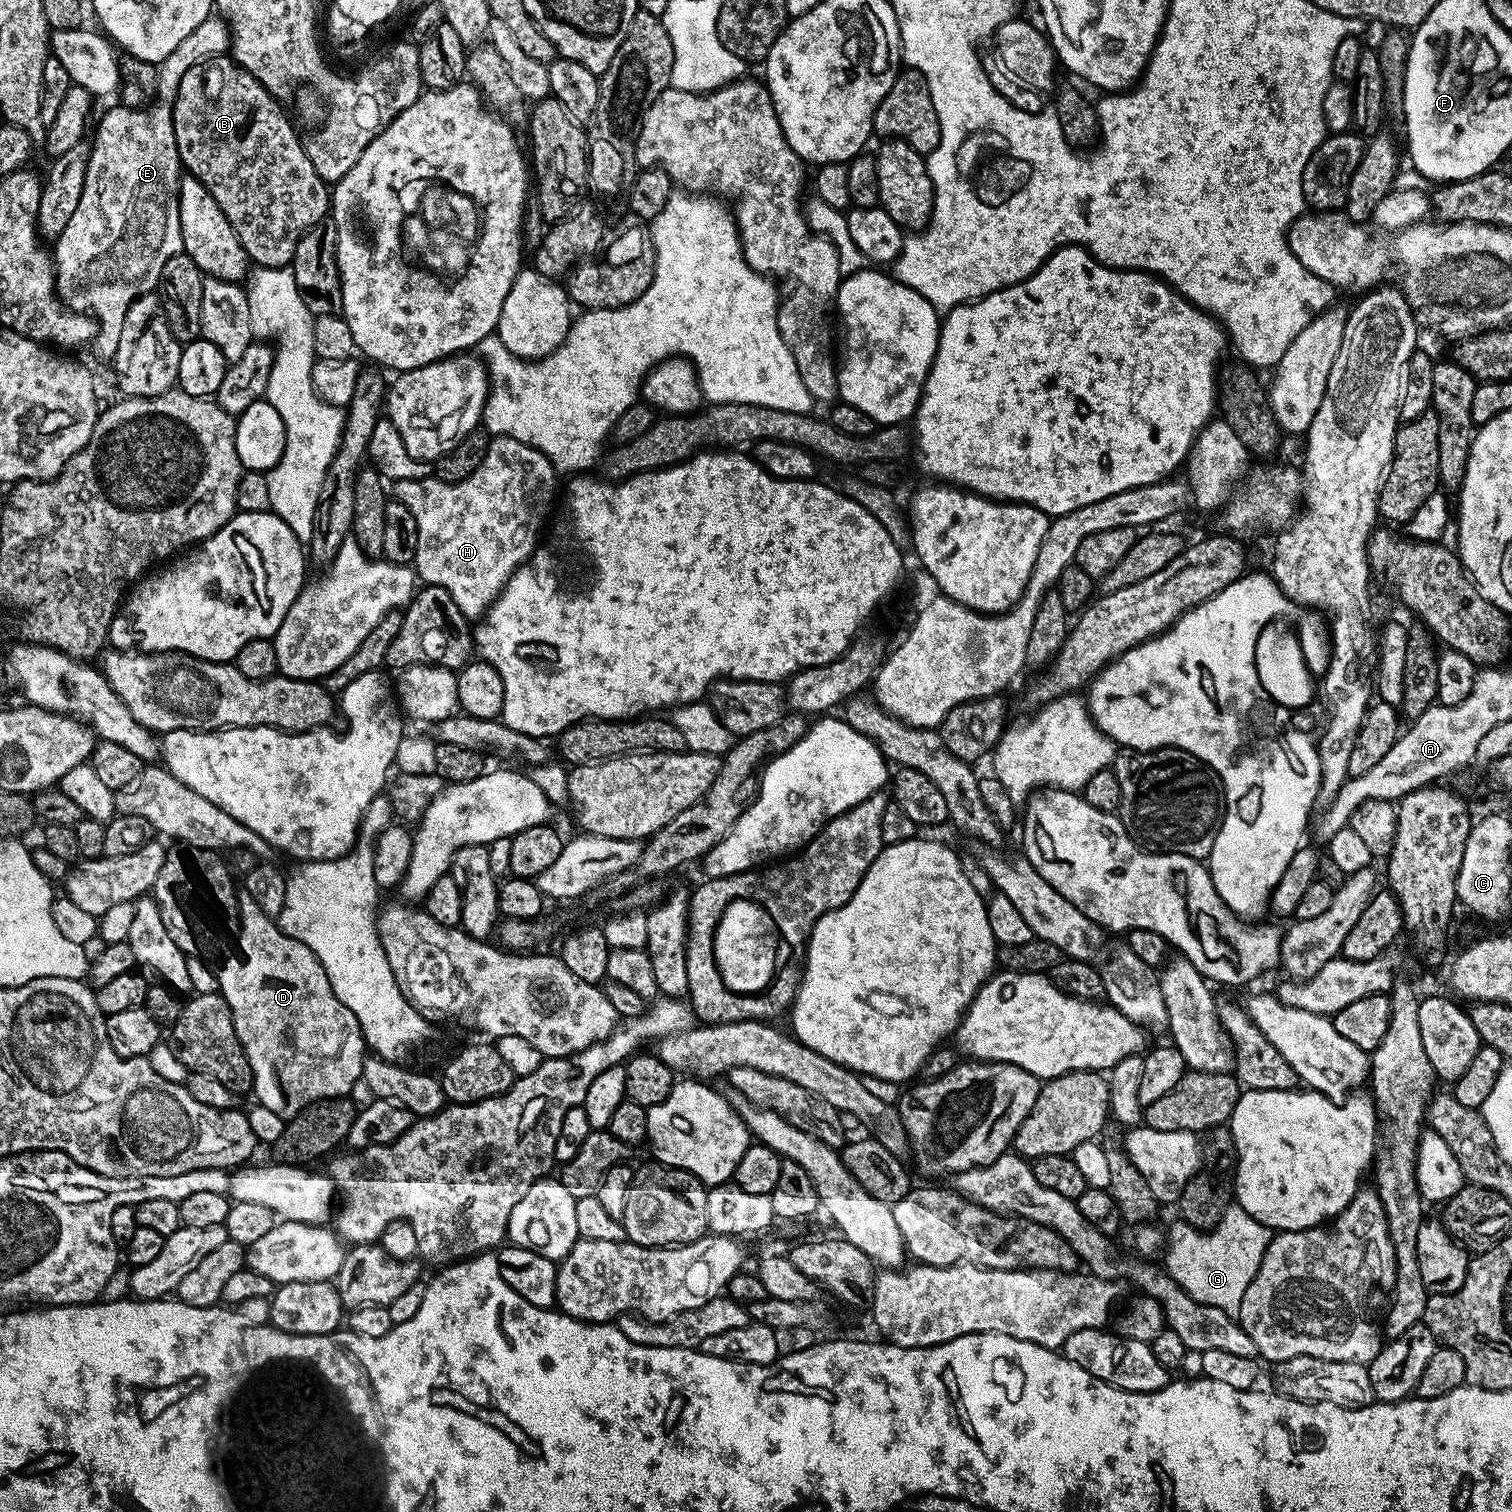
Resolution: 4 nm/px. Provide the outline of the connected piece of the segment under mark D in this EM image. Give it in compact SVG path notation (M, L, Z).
M241 891L238 896L239 904L238 907L240 909L240 922L238 925L238 931L235 933L234 936L234 944L236 940L236 949L232 952L232 957L229 958L228 961L225 962L224 965L219 965L218 973L220 977L220 989L219 993L221 996L224 997L225 1002L230 1006L230 1014L234 1018L234 1030L236 1031L236 1034L238 1036L238 1042L242 1046L242 1050L246 1054L246 1058L250 1062L250 1070L252 1071L252 1086L251 1091L253 1093L256 1092L255 1099L258 1101L259 1104L262 1106L268 1107L270 1110L274 1110L274 1114L278 1114L279 1116L285 1117L285 1118L291 1118L294 1116L299 1115L300 1113L303 1113L308 1105L311 1105L319 1100L328 1100L332 1098L333 1096L343 1096L349 1095L348 1093L354 1086L354 1084L358 1084L359 1080L363 1077L363 1071L364 1071L364 1057L366 1055L366 1049L367 1044L364 1040L364 1035L361 1032L361 1027L358 1024L358 1018L354 1017L354 1012L350 1010L348 1006L343 1005L340 999L334 994L334 990L330 986L330 978L326 978L326 970L322 966L322 962L318 962L318 958L316 955L312 953L310 950L310 946L302 946L302 942L298 942L294 938L290 938L287 936L283 930L280 929L279 923L273 917L267 916L265 912L262 910L258 910L258 906L254 903L254 901L250 898L250 894L246 894L245 892Z

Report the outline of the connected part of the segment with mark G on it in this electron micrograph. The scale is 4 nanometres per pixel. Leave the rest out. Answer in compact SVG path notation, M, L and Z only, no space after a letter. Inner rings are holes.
M1229 1206L1226 1214L1211 1230L1201 1230L1183 1222L1166 1232L1166 1251L1163 1267L1172 1281L1198 1302L1218 1306L1227 1316L1240 1311L1242 1294L1258 1274L1258 1266L1268 1249L1273 1233L1262 1222L1250 1218L1239 1206Z

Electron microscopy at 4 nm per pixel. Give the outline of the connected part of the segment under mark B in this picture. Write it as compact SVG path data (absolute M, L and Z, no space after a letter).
M221 54L211 56L208 60L203 60L200 64L190 66L190 70L186 70L186 74L182 74L182 82L178 82L176 100L172 104L172 125L174 126L176 149L180 155L183 171L189 176L198 178L198 182L202 182L202 186L206 186L206 190L210 190L210 194L214 198L214 202L218 202L222 214L226 214L226 218L230 222L234 234L238 234L238 238L246 250L249 261L261 268L282 268L291 265L294 258L294 250L298 246L300 239L315 224L320 223L321 220L329 215L330 188L329 185L324 183L323 178L318 174L318 170L314 170L314 162L310 162L307 147L302 143L302 140L300 144L300 136L292 129L292 124L288 121L287 114L271 99L275 100L270 95L268 89L263 88L245 68L240 67L232 59L231 55Z

